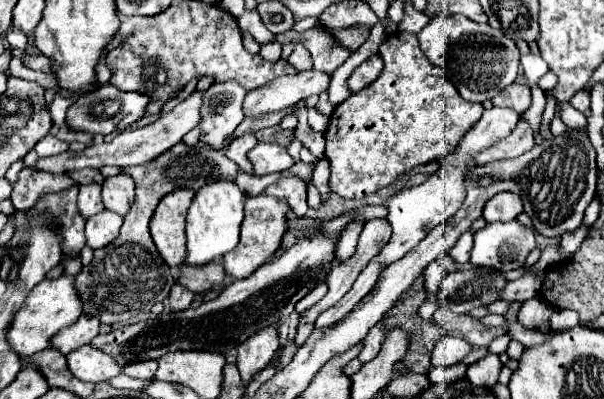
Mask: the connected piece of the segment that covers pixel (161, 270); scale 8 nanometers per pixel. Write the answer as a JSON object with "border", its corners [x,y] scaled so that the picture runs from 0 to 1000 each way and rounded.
{"border":[[[305,356],[281,371],[281,381],[248,401],[248,411],[228,411],[228,416],[209,416],[199,436],[212,436],[225,456],[225,506],[215,521],[215,531],[205,546],[205,566],[199,591],[182,607],[179,617],[156,627],[156,652],[149,667],[139,667],[136,682],[126,692],[126,722],[132,732],[132,747],[139,757],[139,787],[162,792],[169,812],[199,812],[212,807],[215,797],[245,782],[258,757],[272,757],[278,747],[281,722],[288,712],[285,682],[278,662],[262,637],[245,561],[248,546],[262,516],[262,506],[295,476],[295,471],[315,471],[328,476],[354,451],[391,451],[394,416],[368,381],[354,376],[348,366],[321,371]]]}

